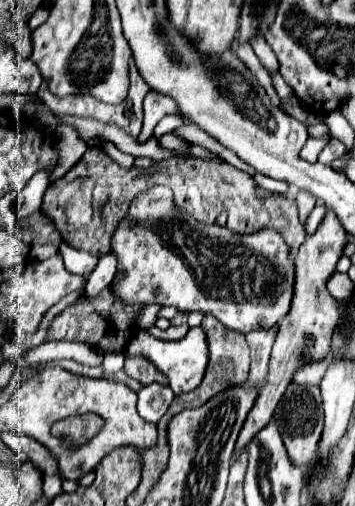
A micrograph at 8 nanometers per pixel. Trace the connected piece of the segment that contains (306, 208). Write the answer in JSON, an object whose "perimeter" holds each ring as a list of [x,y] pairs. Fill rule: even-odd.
{"perimeter":[[[298,192],[296,196],[296,204],[298,204],[298,214],[300,214],[300,222],[306,224],[306,218],[308,214],[312,212],[314,204],[316,204],[316,198],[314,196],[308,196],[306,192]]]}

